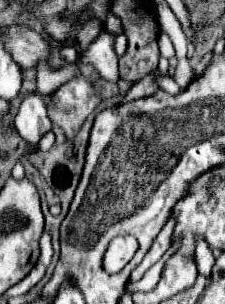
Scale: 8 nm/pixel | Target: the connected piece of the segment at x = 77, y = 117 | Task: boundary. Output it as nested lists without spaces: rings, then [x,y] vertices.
[[[76,77],[56,91],[48,107],[48,117],[52,125],[62,127],[66,137],[72,139],[78,133],[80,125],[86,121],[86,117],[98,105],[100,105],[98,87],[84,77]]]

